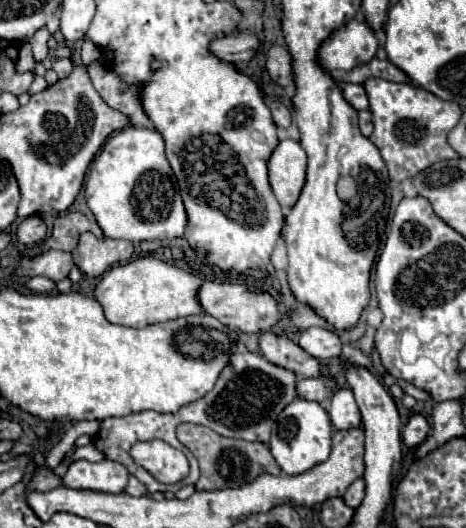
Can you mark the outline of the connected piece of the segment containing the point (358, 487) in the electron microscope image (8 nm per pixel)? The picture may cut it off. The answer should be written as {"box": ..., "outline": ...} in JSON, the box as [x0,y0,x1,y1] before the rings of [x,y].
{"box":[344,478,364,508],"outline":[[[358,478],[352,482],[352,486],[344,494],[344,502],[352,508],[358,508],[364,500],[364,478]]]}

